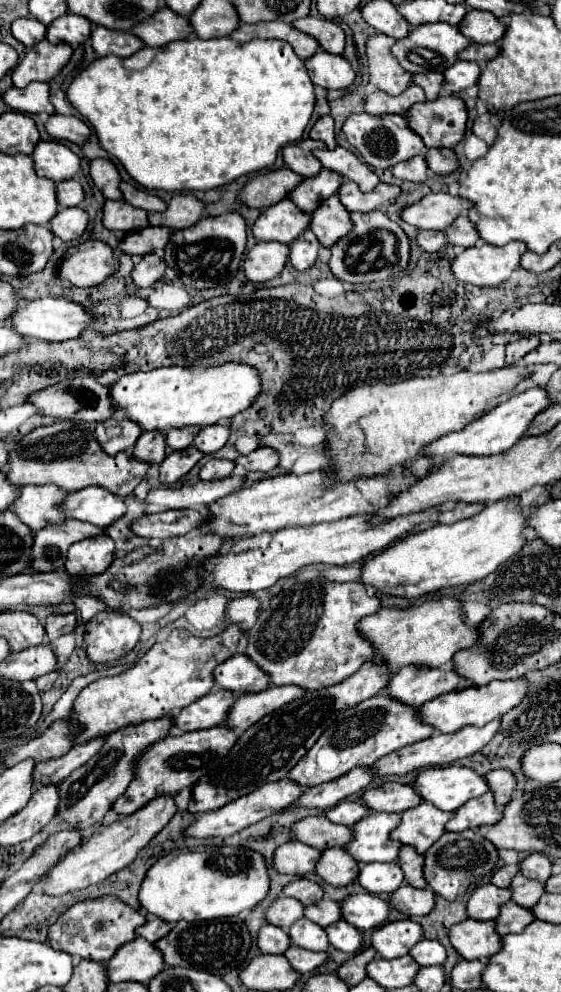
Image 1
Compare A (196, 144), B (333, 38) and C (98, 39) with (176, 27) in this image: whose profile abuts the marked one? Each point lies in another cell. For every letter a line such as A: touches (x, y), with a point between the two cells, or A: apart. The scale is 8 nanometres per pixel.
A: touches (168, 43)
B: apart
C: touches (137, 37)

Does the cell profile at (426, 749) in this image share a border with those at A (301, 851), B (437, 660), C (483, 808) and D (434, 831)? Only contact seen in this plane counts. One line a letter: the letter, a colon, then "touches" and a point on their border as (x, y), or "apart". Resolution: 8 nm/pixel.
A: apart
B: apart
C: apart
D: apart

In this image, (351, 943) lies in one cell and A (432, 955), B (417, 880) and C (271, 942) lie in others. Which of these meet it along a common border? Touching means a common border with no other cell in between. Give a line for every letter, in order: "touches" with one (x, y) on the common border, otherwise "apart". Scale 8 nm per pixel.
A: apart
B: apart
C: apart

